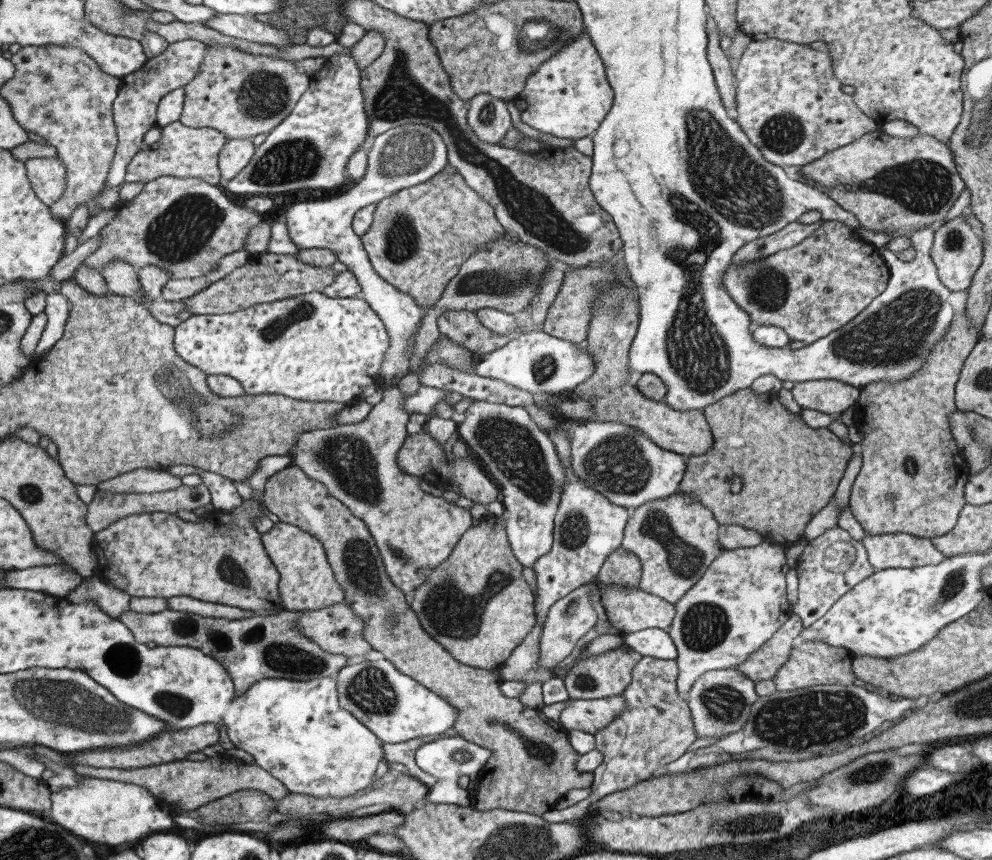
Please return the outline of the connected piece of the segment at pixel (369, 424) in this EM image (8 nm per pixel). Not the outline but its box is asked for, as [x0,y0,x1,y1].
[289,386,473,595]

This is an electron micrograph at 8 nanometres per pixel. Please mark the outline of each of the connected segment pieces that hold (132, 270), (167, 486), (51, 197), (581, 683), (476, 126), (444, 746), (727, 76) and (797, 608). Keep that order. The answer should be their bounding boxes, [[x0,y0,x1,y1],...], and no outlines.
[[100,259,153,305],[96,469,181,494],[24,157,65,206],[564,644,641,700],[466,94,511,144],[414,735,490,806],[706,21,736,115],[791,525,875,628]]

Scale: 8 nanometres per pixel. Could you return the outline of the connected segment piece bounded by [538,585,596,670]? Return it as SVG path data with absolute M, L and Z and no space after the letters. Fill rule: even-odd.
M581 585L575 590L566 594L563 598L556 600L550 607L541 631L539 641L538 667L545 667L548 670L554 668L563 660L578 643L578 640L594 626L596 612L593 610L590 601L590 588Z

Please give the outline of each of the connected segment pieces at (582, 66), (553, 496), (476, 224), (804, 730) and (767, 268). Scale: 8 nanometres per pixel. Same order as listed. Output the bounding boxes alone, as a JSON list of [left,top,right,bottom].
[[513,32,613,140],[456,400,565,568],[360,168,504,310],[685,669,935,754],[722,221,889,344]]

